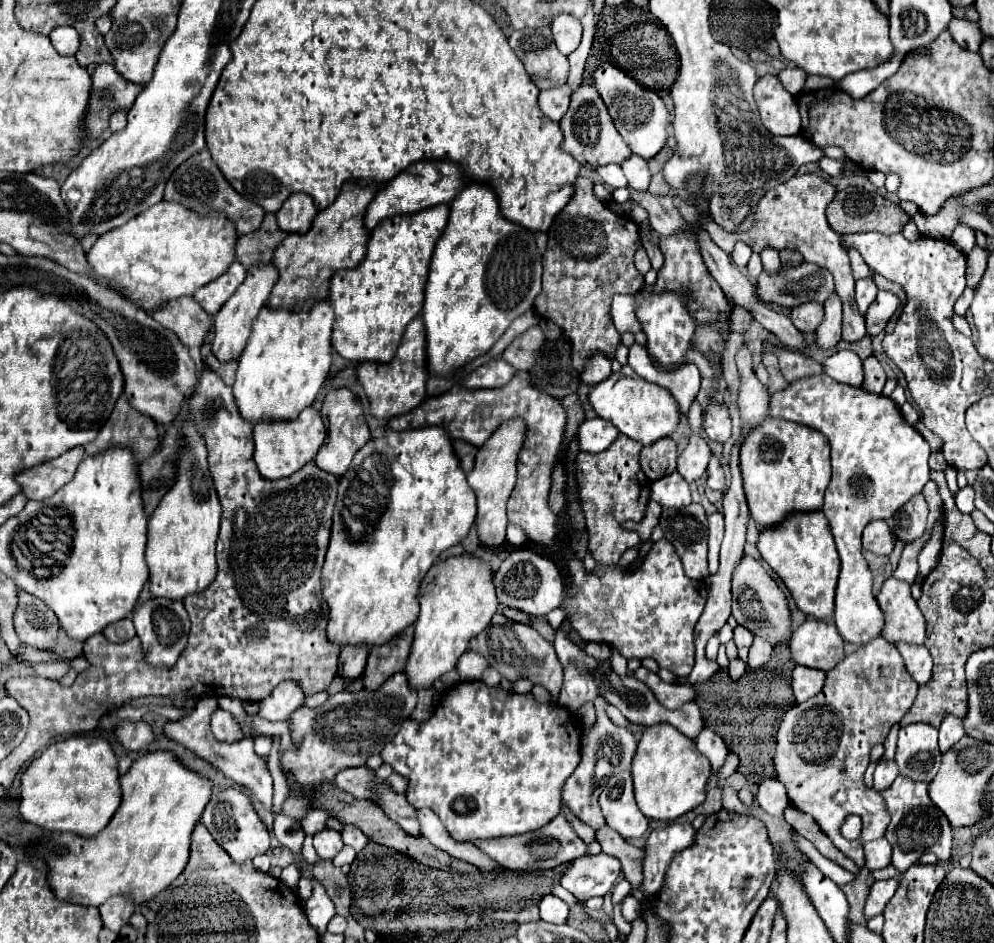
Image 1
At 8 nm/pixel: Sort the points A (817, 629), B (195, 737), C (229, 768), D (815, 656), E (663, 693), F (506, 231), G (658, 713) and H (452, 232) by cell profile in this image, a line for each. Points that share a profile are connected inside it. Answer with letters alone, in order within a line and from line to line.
A D
B C
E
F H
G

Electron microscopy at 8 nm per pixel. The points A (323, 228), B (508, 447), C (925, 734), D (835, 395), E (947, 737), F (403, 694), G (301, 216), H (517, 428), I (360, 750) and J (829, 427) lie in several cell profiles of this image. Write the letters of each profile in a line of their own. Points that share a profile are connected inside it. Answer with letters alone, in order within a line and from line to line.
A
B H
C
D J
E
F I
G

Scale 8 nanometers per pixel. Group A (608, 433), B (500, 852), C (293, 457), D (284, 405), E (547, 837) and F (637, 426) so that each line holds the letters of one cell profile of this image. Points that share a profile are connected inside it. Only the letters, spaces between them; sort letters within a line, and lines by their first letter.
A
B E
C
D
F

